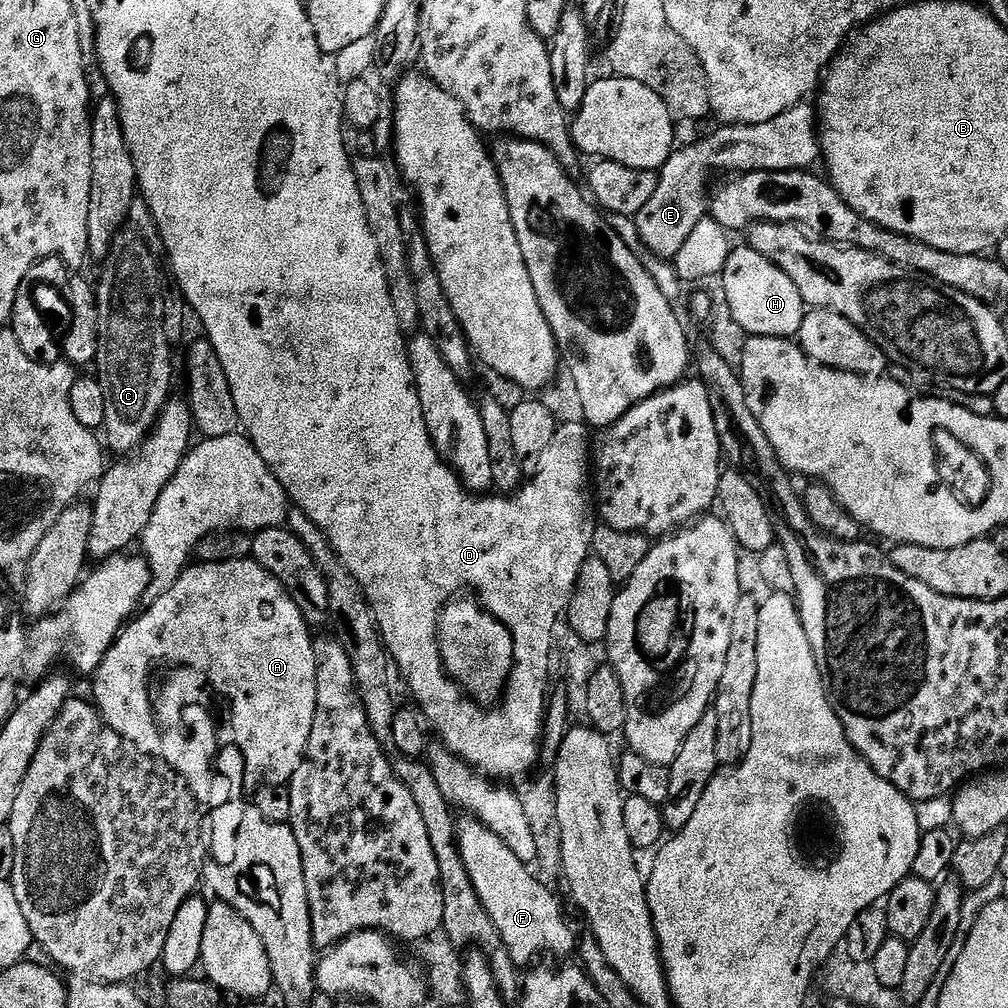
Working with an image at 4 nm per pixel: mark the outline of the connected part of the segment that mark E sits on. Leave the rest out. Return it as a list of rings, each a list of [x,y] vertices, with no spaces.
[[[808,102],[795,104],[790,110],[778,114],[770,122],[761,124],[746,124],[743,126],[724,126],[719,129],[717,136],[712,136],[708,144],[700,140],[689,148],[673,151],[668,158],[668,163],[659,169],[660,181],[657,184],[656,193],[650,198],[644,209],[635,217],[640,220],[637,228],[640,231],[642,242],[649,247],[654,255],[663,258],[679,257],[689,247],[692,235],[700,224],[700,219],[706,216],[706,192],[704,196],[704,183],[708,180],[708,171],[711,168],[721,168],[728,174],[743,174],[746,172],[795,172],[797,170],[812,170],[822,156],[822,136],[818,131],[818,112]]]

